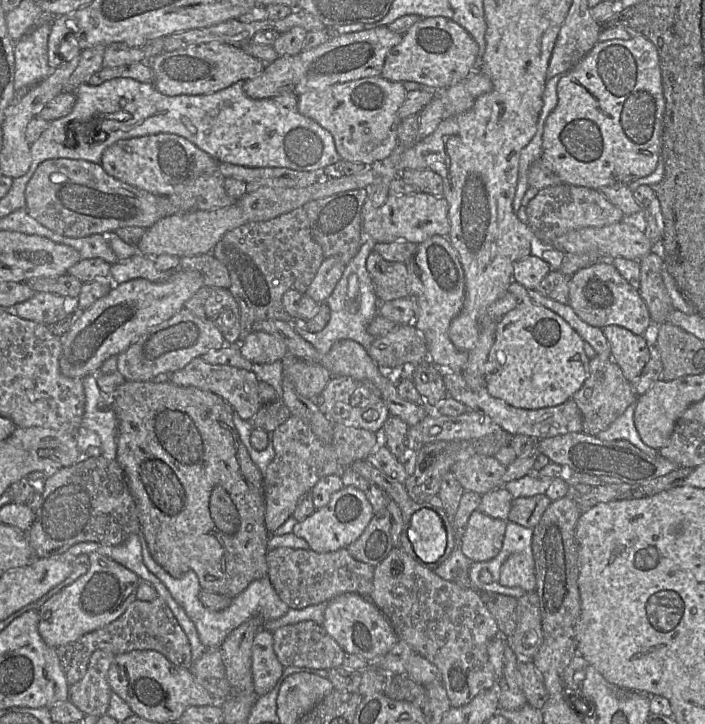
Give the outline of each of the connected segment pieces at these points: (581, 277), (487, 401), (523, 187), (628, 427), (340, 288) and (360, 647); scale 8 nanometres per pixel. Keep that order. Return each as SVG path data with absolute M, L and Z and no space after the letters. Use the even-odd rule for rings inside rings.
M600 260L577 271L569 280L569 302L587 324L598 328L618 325L637 335L651 336L653 323L639 290L631 286L609 260Z
M443 370L443 380L448 396L465 404L470 410L480 411L486 414L511 436L522 434L532 437L535 440L541 440L571 432L582 432L582 415L575 402L571 399L557 406L541 409L516 408L501 399L492 397L488 393L486 386L478 390L471 389L467 385L462 372Z
M541 114L541 116L539 115L535 135L521 152L519 162L519 180L513 200L513 210L515 213L517 213L519 208L521 207L522 199L529 188L528 184L529 169L532 166L532 164L538 159L540 159L542 156L544 126L545 122L542 122Z
M637 399L606 430L598 433L596 437L604 441L626 440L649 457L657 457L659 455L658 450L647 446L641 440L635 427L636 404Z
M365 236L365 241L361 245L358 253L346 265L346 268L339 282L335 286L335 289L326 300L326 304L330 308L330 319L323 330L313 333L308 331L307 329L303 329L297 326L295 319L293 319L292 321L292 325L296 332L307 342L311 343L321 354L328 353L334 343L343 339L350 339L358 342L368 352L368 349L376 338L368 333L367 326L375 318L375 316L378 315L378 307L381 302L376 295L374 284L371 280L366 266L367 258L369 254L374 250L375 243L376 242L374 242L372 239ZM352 274L358 276L359 292L355 299L348 297L347 294L348 278Z
M344 593L331 599L324 613L323 628L347 654L356 654L369 663L387 654L399 638L377 606L357 593Z

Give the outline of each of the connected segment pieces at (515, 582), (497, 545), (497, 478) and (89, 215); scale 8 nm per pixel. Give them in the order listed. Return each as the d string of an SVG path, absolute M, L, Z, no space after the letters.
M523 553L508 556L501 567L500 584L506 587L519 587L525 592L536 590L534 559Z
M478 509L472 512L459 537L459 547L471 561L488 561L501 550L506 521Z
M474 455L451 469L465 490L484 495L503 484L506 467L493 456Z
M68 158L45 160L37 167L25 189L24 209L43 226L70 238L82 238L93 234L106 236L126 227L140 227L146 230L160 219L176 214L176 206L167 196L154 195L124 183L107 174L101 164Z

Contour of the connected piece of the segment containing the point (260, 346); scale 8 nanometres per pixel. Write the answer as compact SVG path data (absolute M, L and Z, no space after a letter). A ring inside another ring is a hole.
M252 331L239 348L244 358L257 364L281 361L288 352L283 341L264 331Z

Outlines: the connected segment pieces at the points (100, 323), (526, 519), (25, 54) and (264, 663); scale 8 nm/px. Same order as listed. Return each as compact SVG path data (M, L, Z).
M181 269L176 270L168 280L160 283L137 278L114 285L107 295L80 313L71 329L60 337L61 374L74 379L84 379L91 374L96 375L104 361L124 352L147 330L185 308L185 302L203 286L204 280L199 272Z
M546 494L513 498L508 520L534 529L551 502Z
M45 23L14 44L14 88L26 91L45 79L52 71L48 65L48 38L51 23Z
M261 629L255 635L251 657L254 692L261 697L275 687L284 670L273 649L272 632Z

